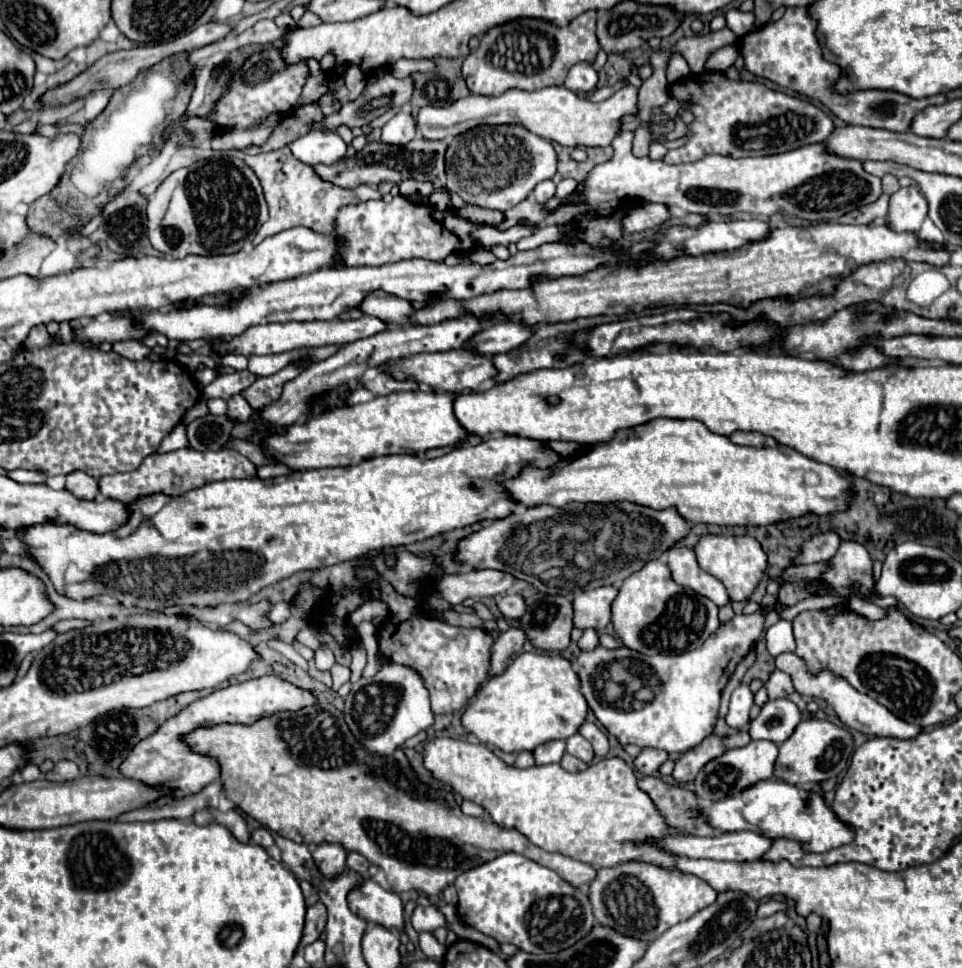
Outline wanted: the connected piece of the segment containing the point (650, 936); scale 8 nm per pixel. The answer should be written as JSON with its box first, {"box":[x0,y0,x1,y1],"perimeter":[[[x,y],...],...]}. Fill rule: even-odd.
{"box":[589,862,717,942],"perimeter":[[[627,862],[613,868],[599,868],[597,878],[589,886],[589,900],[593,904],[593,914],[601,926],[609,926],[621,932],[621,936],[633,936],[635,940],[641,940],[641,942],[653,942],[671,926],[689,920],[701,908],[707,908],[709,904],[713,904],[713,900],[717,900],[717,892],[705,880],[693,874],[667,872],[645,862]]]}

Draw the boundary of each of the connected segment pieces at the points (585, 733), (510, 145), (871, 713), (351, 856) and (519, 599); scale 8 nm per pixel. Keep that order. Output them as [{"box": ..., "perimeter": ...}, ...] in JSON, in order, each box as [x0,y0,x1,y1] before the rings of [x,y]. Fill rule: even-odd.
[{"box":[579,722,609,756],"perimeter":[[[583,722],[581,728],[579,728],[579,734],[583,738],[587,738],[591,744],[593,744],[593,750],[595,750],[595,756],[605,756],[609,752],[609,742],[607,742],[607,736],[591,722]]]},{"box":[445,126,557,210],"perimeter":[[[477,126],[451,140],[445,168],[449,190],[459,194],[467,204],[507,210],[525,200],[539,182],[555,176],[557,154],[551,142],[531,134],[523,126]],[[513,164],[521,164],[521,168]]]},{"box":[775,652,917,738],"perimeter":[[[785,652],[785,654],[779,654],[775,658],[775,666],[789,674],[791,680],[793,680],[793,686],[795,690],[801,694],[801,696],[811,696],[811,698],[823,698],[839,716],[839,720],[853,728],[853,730],[859,730],[863,734],[869,734],[869,736],[891,736],[891,738],[913,738],[917,734],[917,728],[913,724],[907,724],[903,720],[899,720],[897,716],[893,716],[885,706],[881,706],[877,700],[857,692],[843,676],[837,676],[833,672],[829,672],[827,668],[813,674],[809,672],[809,668],[805,668],[805,660],[801,660],[795,652]]]},{"box":[347,852,369,876],"perimeter":[[[349,852],[349,854],[347,854],[347,868],[349,868],[349,870],[355,870],[355,872],[359,872],[359,874],[363,874],[363,876],[367,876],[369,860],[363,858],[363,856],[357,854],[357,852]]]},{"box":[497,594,527,618],"perimeter":[[[503,594],[497,600],[497,606],[505,618],[521,618],[525,614],[525,608],[527,608],[525,598],[521,594]]]}]

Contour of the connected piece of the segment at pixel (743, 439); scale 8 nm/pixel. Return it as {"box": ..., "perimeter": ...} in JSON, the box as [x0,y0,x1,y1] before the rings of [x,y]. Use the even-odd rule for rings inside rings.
{"box":[729,432,777,448],"perimeter":[[[733,432],[729,436],[729,440],[733,440],[733,444],[745,444],[751,448],[763,448],[763,446],[777,446],[777,442],[769,436],[757,434],[757,432]]]}

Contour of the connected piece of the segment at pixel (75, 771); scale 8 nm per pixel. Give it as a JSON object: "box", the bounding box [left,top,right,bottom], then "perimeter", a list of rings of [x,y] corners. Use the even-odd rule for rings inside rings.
{"box":[45,760,79,782],"perimeter":[[[63,760],[63,762],[57,762],[55,768],[49,770],[49,772],[45,774],[45,778],[51,780],[51,782],[67,782],[67,780],[75,780],[75,778],[79,778],[79,768],[77,768],[73,762]]]}

